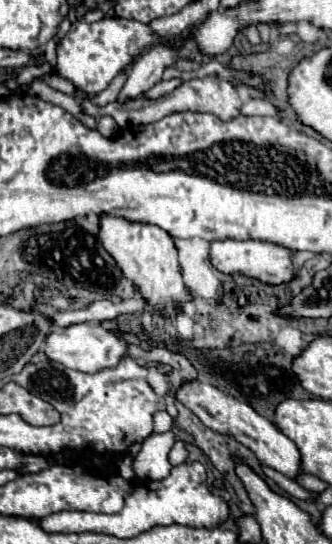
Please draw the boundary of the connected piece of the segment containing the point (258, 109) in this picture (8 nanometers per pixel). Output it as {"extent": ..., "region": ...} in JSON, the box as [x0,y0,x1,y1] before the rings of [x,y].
{"extent":[242,100,280,118],"region":[[[250,100],[242,106],[242,114],[246,116],[278,116],[280,118],[280,112],[278,108],[270,102],[270,100]]]}

